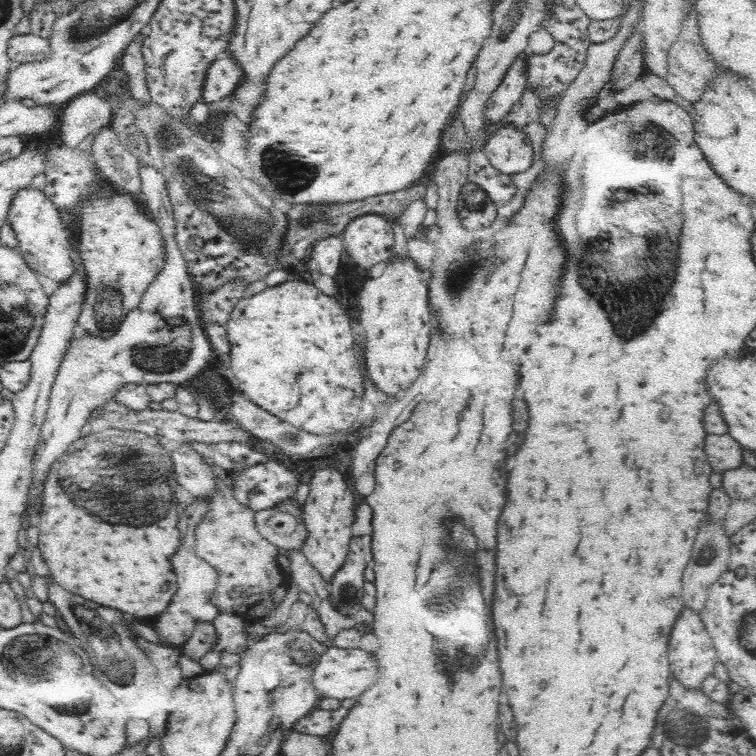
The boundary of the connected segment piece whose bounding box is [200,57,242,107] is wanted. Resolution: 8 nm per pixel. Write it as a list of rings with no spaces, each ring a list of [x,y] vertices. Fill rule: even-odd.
[[[222,57],[212,62],[208,68],[204,84],[202,84],[202,98],[200,102],[206,106],[215,107],[218,100],[226,98],[234,84],[238,84],[240,80],[240,70],[230,62],[230,60],[222,60]]]

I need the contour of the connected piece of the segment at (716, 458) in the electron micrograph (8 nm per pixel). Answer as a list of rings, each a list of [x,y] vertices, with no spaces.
[[[708,434],[706,436],[706,454],[712,462],[713,475],[717,477],[725,470],[730,470],[742,464],[742,446],[730,436]]]

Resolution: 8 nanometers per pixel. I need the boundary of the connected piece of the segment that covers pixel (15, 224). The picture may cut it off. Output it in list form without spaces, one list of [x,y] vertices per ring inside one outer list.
[[[40,184],[20,190],[16,194],[8,210],[7,220],[7,229],[17,237],[18,251],[34,272],[55,285],[64,284],[74,276],[77,268],[74,262],[74,235],[70,232],[70,225],[64,220],[61,211],[46,196]]]

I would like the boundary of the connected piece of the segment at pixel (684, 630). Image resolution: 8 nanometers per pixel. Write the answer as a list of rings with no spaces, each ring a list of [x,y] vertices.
[[[686,608],[680,612],[680,616],[672,628],[668,650],[670,650],[670,668],[672,668],[676,679],[682,680],[682,682],[691,679],[696,686],[704,680],[704,676],[712,673],[714,664],[719,662],[716,658],[715,645],[712,644],[712,638],[709,636],[708,629],[700,616],[700,611],[697,609]]]

